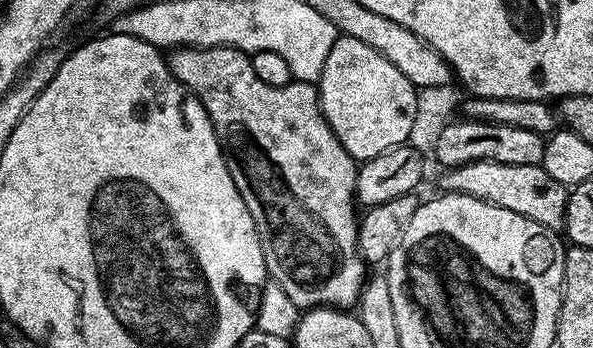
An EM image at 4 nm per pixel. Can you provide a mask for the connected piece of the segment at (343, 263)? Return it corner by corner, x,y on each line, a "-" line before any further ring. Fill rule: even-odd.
216,45
214,49
178,47
168,54
167,60
173,76
190,93
195,94
201,100
211,119
217,142
221,145
221,152
224,153
225,162
231,171
231,179
235,179
235,187
239,187
239,195
243,195
243,203
247,203
247,211
251,211
251,219
255,219
255,227
261,240
261,250
265,256
265,268
271,281
278,284
301,311
322,307
348,310
350,307
356,306
361,288
364,287
367,280
367,266
365,260
361,258
361,252
357,250
359,217
358,214
353,214
359,165
343,147
343,143
339,143
339,139
333,134
329,124
325,122
325,116
321,113
318,86
308,81
294,79
283,87
267,87
267,83
263,83
263,79
259,79
259,75
255,75
250,54
244,53
242,49
230,49
228,45

